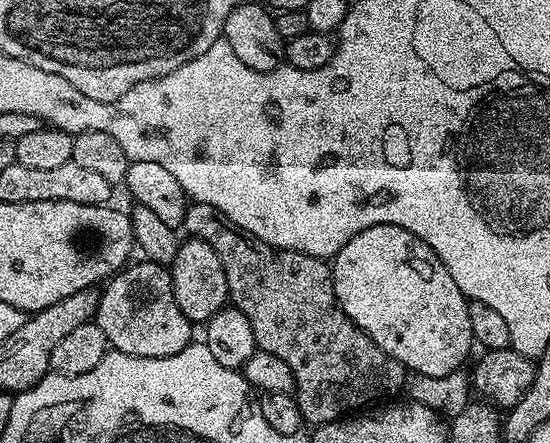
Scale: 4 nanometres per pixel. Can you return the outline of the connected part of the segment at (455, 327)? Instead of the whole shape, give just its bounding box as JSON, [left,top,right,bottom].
[331,224,474,376]

